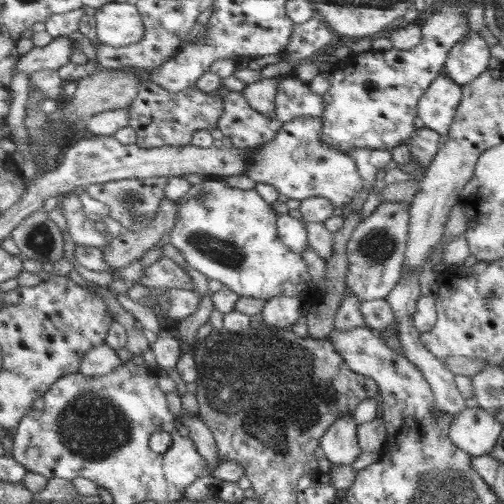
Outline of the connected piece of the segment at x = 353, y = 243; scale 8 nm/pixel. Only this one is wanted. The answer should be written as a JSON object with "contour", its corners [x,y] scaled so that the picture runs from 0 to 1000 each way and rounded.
{"contour":[[[760,399],[718,438],[710,438],[687,484],[688,540],[683,565],[714,597],[762,593],[794,554],[800,498],[808,480],[810,409],[798,401]]]}

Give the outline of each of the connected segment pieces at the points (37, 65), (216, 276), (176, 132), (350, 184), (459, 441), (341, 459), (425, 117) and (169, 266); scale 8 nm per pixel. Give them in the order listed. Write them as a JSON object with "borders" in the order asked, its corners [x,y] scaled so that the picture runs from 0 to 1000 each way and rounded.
{"borders":[[[[135,73],[105,75],[85,95],[65,93],[63,99],[42,111],[36,121],[36,143],[63,149],[79,139],[115,139],[141,121],[145,103],[157,95],[149,79]]],[[[405,349],[405,359],[383,369],[383,379],[379,387],[369,385],[363,393],[355,395],[353,401],[353,435],[349,437],[343,456],[337,460],[337,480],[339,486],[349,490],[367,518],[381,532],[399,540],[411,556],[433,556],[438,560],[440,567],[448,567],[454,575],[462,577],[472,587],[498,589],[504,593],[530,595],[542,589],[560,587],[585,587],[597,599],[607,599],[609,603],[621,605],[639,593],[637,579],[631,577],[627,563],[619,558],[607,526],[601,516],[585,500],[569,496],[571,492],[552,474],[550,458],[546,456],[548,425],[538,415],[536,405],[526,403],[506,375],[478,377],[470,373],[460,373],[450,367],[442,367],[442,351],[417,351]]],[[[284,153],[270,196],[260,204],[258,254],[272,260],[272,286],[284,294],[371,290],[381,284],[387,258],[417,260],[429,254],[438,228],[440,183],[405,185],[393,175],[335,183],[294,153]]],[[[593,234],[562,246],[546,270],[492,306],[492,333],[480,341],[502,361],[542,369],[577,397],[647,393],[661,409],[681,409],[716,379],[718,353],[692,306],[657,294],[635,272],[637,246],[621,234]]],[[[923,808],[895,829],[887,865],[915,897],[935,907],[974,899],[996,851],[978,825],[950,808]]],[[[698,819],[667,829],[633,869],[633,889],[645,911],[665,925],[696,923],[716,899]]],[[[881,147],[851,165],[825,206],[825,230],[843,256],[883,272],[913,200],[913,173]]],[[[323,512],[308,520],[294,534],[288,534],[276,554],[276,562],[298,571],[319,571],[331,567],[341,571],[367,571],[387,577],[387,563],[379,558],[379,548],[371,544],[355,524],[347,524],[335,512]]]]}

